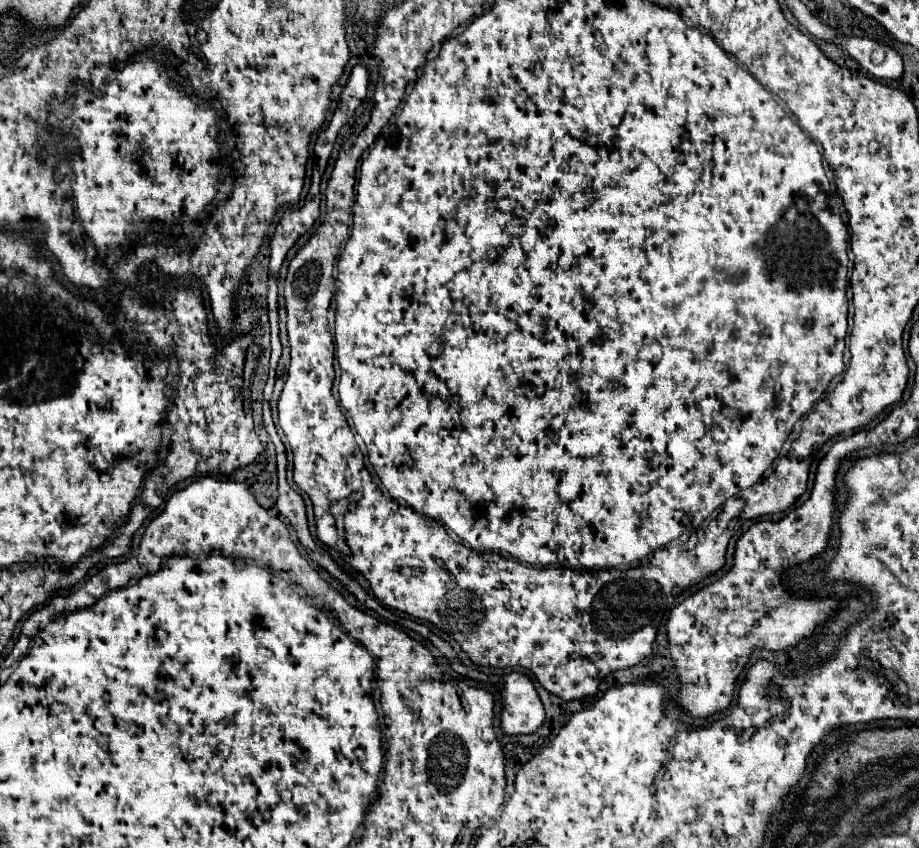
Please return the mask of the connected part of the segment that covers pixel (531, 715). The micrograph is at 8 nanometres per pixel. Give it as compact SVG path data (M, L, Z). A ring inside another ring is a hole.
M520 672L502 678L500 726L508 736L534 734L544 722L544 706L532 680Z

